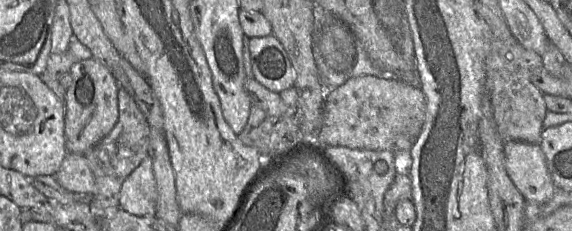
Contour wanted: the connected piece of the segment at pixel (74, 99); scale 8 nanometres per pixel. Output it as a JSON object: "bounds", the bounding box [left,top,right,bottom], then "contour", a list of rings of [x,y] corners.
{"bounds":[64,58,119,154],"contour":[[[95,58],[75,62],[70,73],[72,84],[64,100],[65,146],[68,153],[85,154],[101,141],[119,118],[119,84],[112,72]]]}

